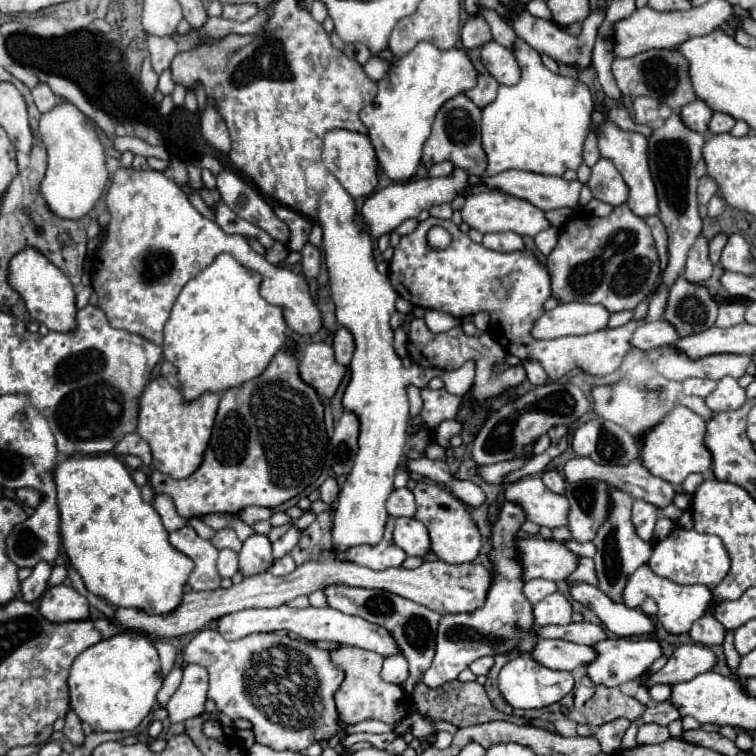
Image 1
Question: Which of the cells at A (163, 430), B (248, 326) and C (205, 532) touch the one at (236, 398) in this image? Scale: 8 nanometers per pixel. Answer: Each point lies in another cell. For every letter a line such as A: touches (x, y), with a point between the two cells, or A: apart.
A: touches (202, 454)
B: touches (257, 375)
C: touches (194, 516)

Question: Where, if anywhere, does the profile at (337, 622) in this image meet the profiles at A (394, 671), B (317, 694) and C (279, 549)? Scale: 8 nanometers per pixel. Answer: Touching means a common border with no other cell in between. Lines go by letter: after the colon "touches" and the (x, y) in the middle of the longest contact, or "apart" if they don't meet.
A: touches (391, 655)
B: touches (244, 636)
C: apart

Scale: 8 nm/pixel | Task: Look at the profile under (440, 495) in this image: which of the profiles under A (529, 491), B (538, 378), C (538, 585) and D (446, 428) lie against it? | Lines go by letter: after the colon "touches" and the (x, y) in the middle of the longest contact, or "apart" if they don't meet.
A: apart
B: apart
C: apart
D: apart

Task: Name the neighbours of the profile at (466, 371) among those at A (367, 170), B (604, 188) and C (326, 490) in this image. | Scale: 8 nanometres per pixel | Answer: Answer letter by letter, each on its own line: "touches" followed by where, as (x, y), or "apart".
A: touches (341, 184)
B: apart
C: touches (337, 495)

